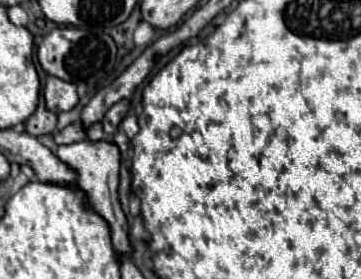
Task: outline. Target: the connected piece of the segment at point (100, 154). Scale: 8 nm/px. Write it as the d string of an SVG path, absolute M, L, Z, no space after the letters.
M79 141L79 143L57 147L57 157L77 171L77 183L79 183L81 191L87 195L87 199L89 199L91 207L97 211L97 215L101 215L109 223L115 253L129 255L131 253L131 249L129 249L129 225L127 225L127 219L125 219L125 215L119 207L119 199L117 199L119 149L111 143L105 143L105 141L99 141L99 143Z

